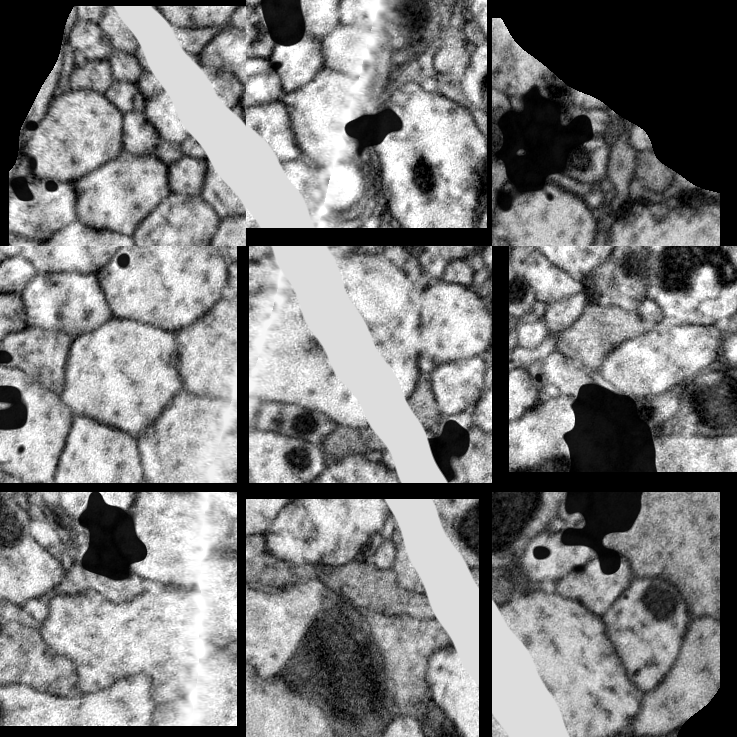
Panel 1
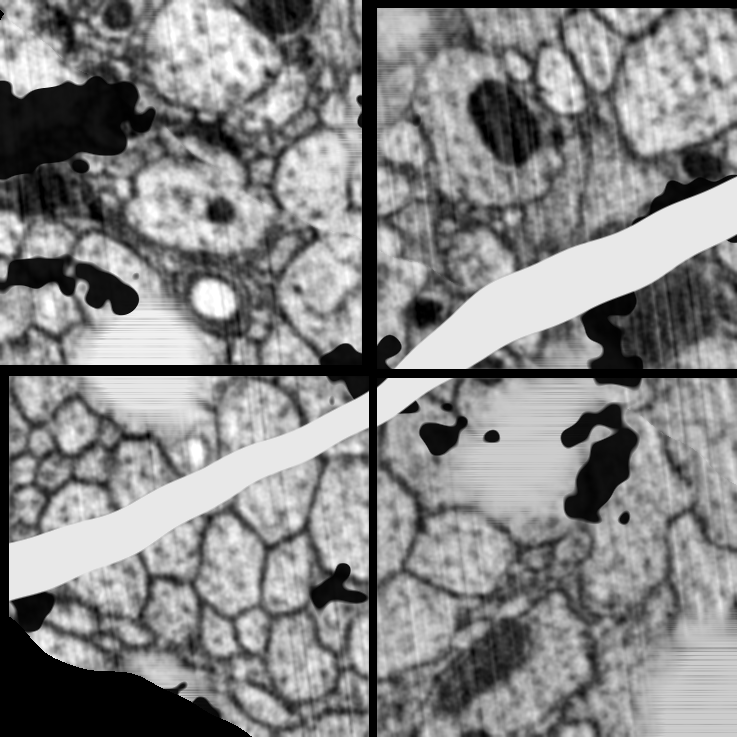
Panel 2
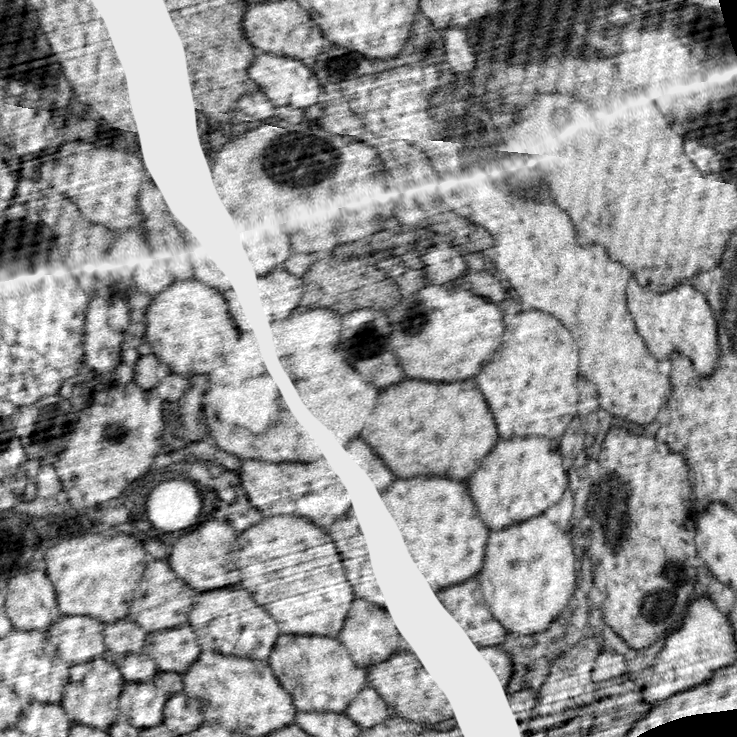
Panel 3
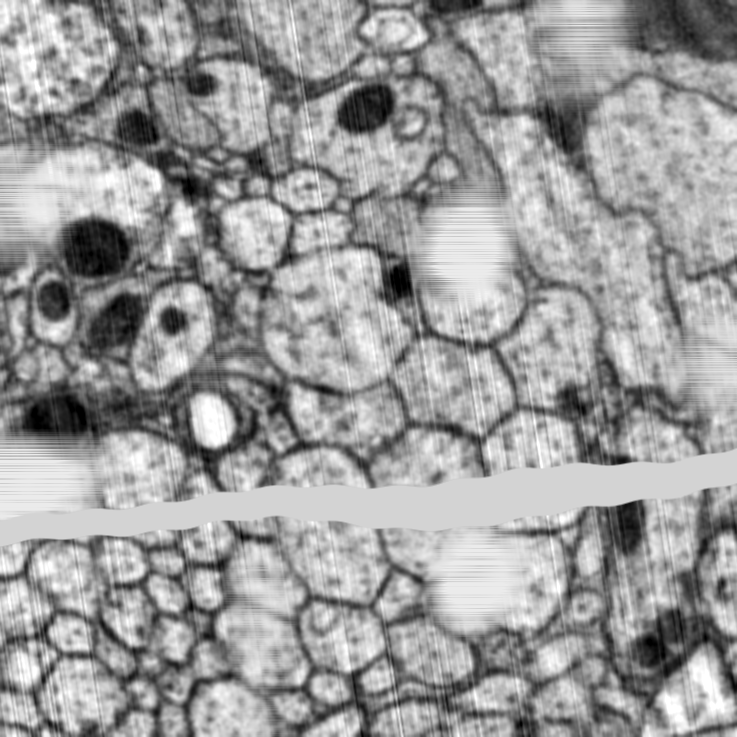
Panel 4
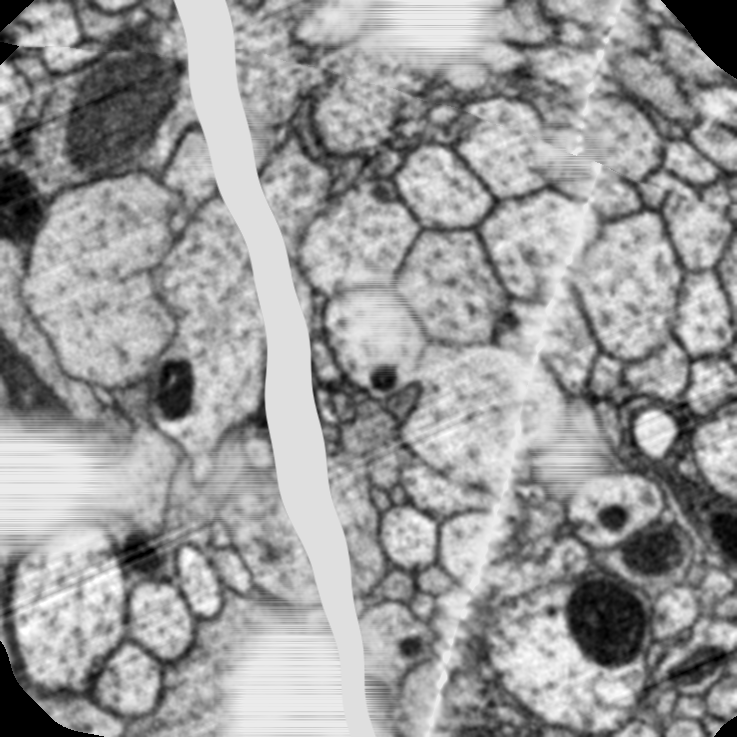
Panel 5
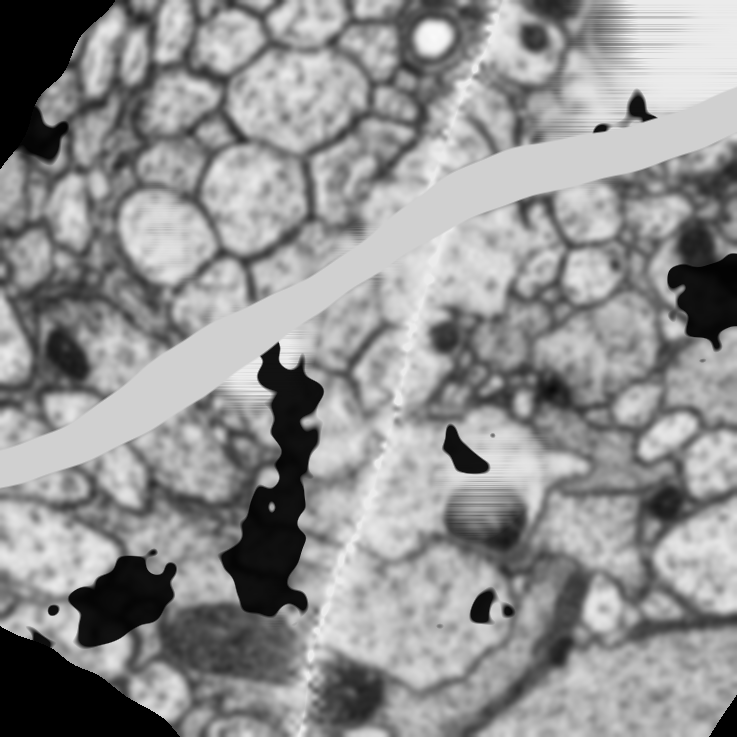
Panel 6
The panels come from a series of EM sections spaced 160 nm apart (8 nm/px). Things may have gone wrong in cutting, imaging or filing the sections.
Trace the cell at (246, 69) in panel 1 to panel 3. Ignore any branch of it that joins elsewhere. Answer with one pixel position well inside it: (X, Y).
(124, 638)

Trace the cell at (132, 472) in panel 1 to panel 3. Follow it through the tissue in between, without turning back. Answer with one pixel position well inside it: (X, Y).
(519, 479)

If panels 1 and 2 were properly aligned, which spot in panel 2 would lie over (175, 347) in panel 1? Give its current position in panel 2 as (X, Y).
(337, 462)

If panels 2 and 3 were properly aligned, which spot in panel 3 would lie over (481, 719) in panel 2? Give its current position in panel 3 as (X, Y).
(650, 590)

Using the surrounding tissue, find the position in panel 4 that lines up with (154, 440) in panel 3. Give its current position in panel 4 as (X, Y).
(209, 337)

